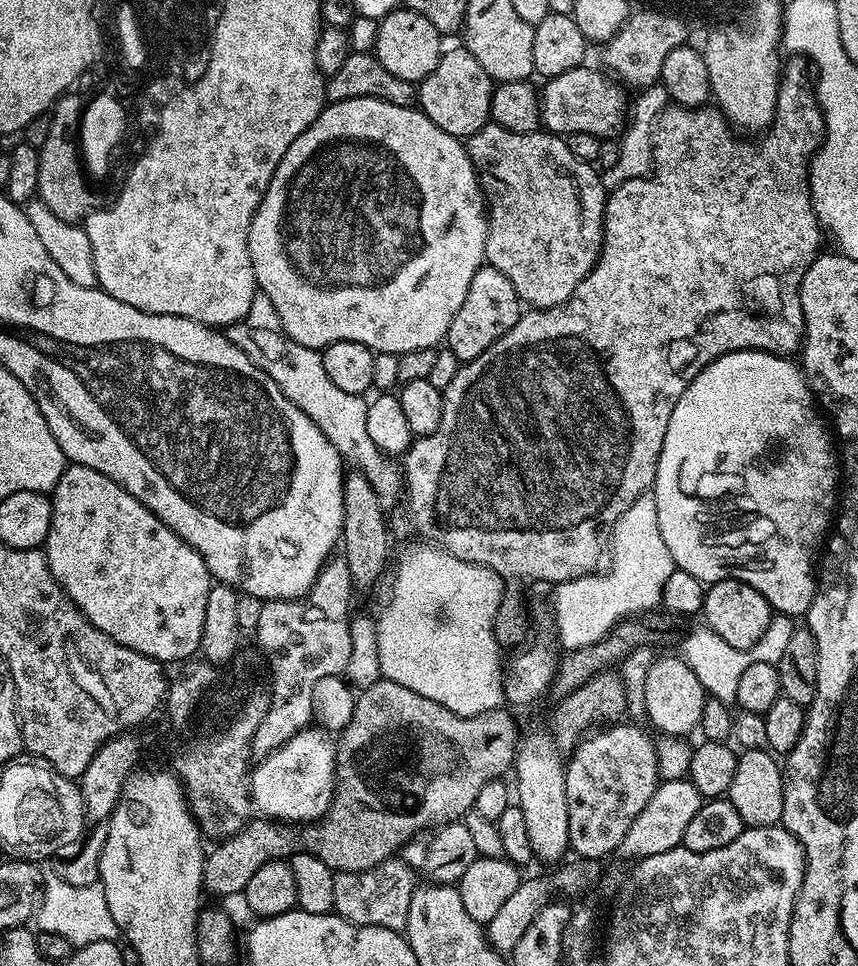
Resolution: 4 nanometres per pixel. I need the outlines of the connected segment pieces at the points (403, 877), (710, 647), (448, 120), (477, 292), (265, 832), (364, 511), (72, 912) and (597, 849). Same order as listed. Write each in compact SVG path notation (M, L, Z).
M400 858L384 860L378 866L361 872L336 872L334 875L334 912L343 920L360 926L378 926L386 930L403 933L408 927L410 898L418 887L418 881L412 877L412 868L403 864Z
M783 614L773 615L766 634L762 634L762 638L750 651L747 648L730 646L726 642L722 642L722 638L718 638L718 634L714 634L706 626L699 627L681 642L680 649L678 649L679 655L686 662L686 666L690 666L690 670L694 670L694 674L698 674L698 682L702 682L705 693L711 699L732 706L736 703L738 681L742 678L742 670L746 670L746 666L750 666L753 659L776 665L782 658L786 638L790 638L794 624L789 617Z
M462 46L443 53L434 70L418 84L418 108L434 126L446 130L457 138L473 136L484 124L489 123L494 81L478 66L478 58Z
M481 266L474 274L474 278L470 278L470 290L466 290L466 298L462 298L462 306L458 306L458 314L454 314L454 318L450 322L446 348L452 351L460 362L478 358L478 354L482 354L490 346L494 346L494 342L498 342L498 338L502 338L502 334L506 334L506 330L510 330L510 326L514 326L514 322L518 322L521 314L522 301L516 295L514 286L510 286L510 278L506 278L506 274L502 274L490 266Z
M256 818L245 824L242 831L231 838L219 841L216 849L209 851L204 858L204 886L203 891L212 896L236 896L244 891L246 882L254 878L254 873L268 860L282 860L291 857L292 836L284 832L285 825L273 822L268 818Z
M352 470L345 475L342 559L348 563L357 589L370 587L388 564L388 524L384 521L384 508L378 494L374 494L374 486L370 486L363 472Z
M55 874L45 875L42 899L34 917L35 927L42 932L62 934L74 946L83 946L102 942L115 941L118 929L110 914L110 906L106 906L104 890L99 886L70 886L70 882L62 882Z
M616 722L611 726L601 727L591 734L585 735L580 743L572 749L570 759L564 769L564 785L566 786L566 810L570 822L568 847L577 857L584 860L603 861L603 856L608 856L617 851L617 848L626 836L631 823L642 813L650 801L658 785L656 761L658 748L640 728L632 724Z

